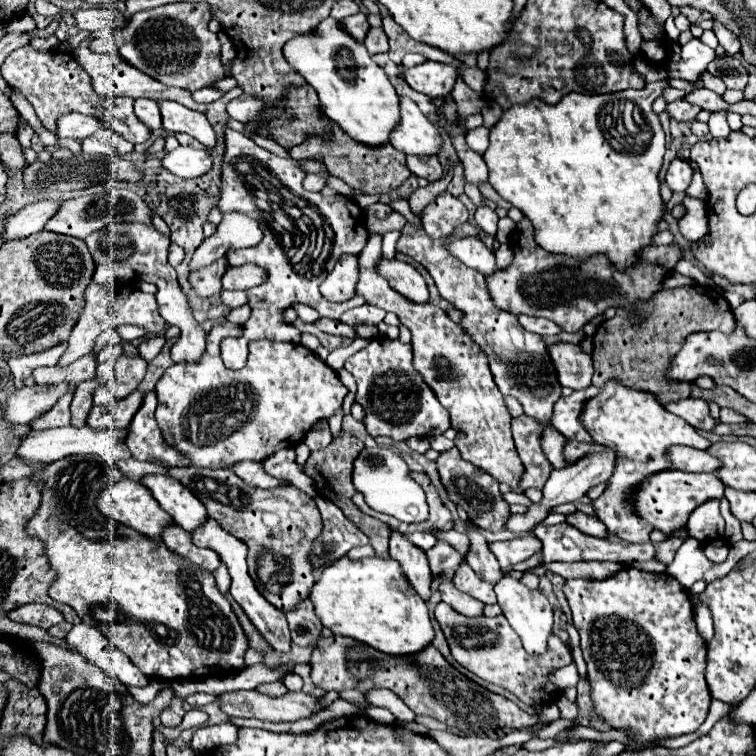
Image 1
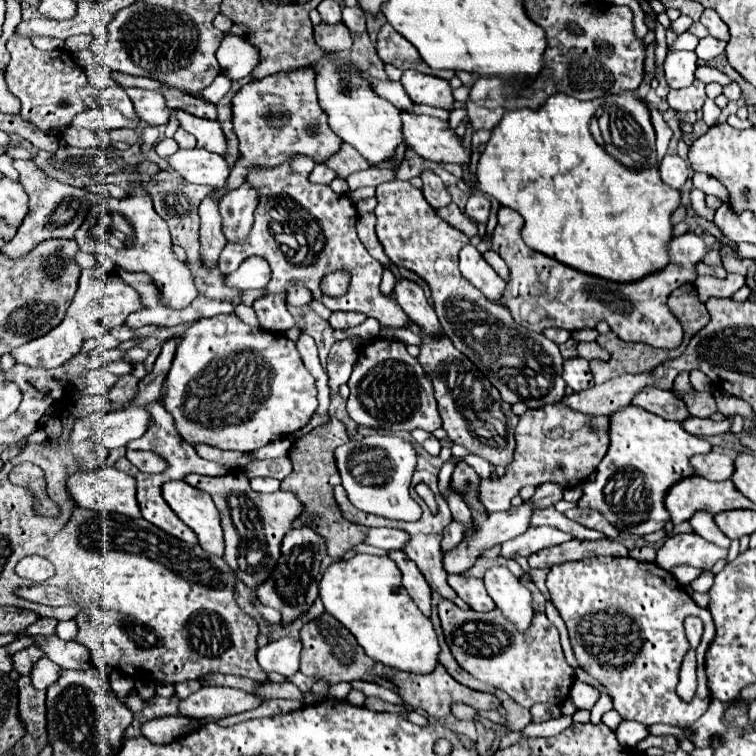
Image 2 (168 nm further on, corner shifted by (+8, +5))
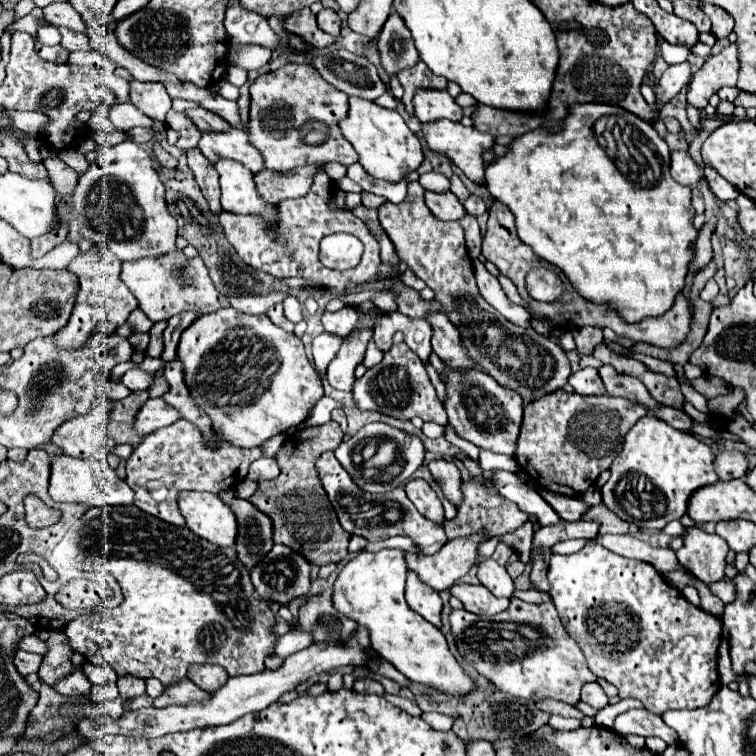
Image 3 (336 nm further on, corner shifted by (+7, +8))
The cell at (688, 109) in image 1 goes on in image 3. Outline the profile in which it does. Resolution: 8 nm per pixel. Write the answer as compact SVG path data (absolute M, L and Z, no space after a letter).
M737 44L725 46L719 54L707 58L701 70L693 74L689 84L687 102L697 106L699 110L709 104L709 98L723 86L735 86L739 76L739 58L737 58Z

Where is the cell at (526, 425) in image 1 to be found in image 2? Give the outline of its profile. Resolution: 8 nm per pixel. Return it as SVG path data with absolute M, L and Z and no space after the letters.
M554 403L544 409L528 409L520 415L516 425L516 449L514 461L508 465L504 477L496 481L484 481L480 485L480 501L488 511L510 509L512 497L526 485L538 487L544 481L556 481L560 485L574 487L596 469L608 449L608 417L584 417L568 409L566 405Z

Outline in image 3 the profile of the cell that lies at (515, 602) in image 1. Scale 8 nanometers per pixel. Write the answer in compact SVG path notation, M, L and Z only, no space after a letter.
M493 558L481 560L477 564L477 578L495 596L505 596L505 598L513 596L513 580L511 580L511 576Z

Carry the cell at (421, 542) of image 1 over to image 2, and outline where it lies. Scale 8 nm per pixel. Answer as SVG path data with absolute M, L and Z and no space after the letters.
M374 527L368 531L368 537L364 543L380 547L380 549L402 549L402 545L406 545L410 539L408 533L402 533L400 529L392 529L392 527Z

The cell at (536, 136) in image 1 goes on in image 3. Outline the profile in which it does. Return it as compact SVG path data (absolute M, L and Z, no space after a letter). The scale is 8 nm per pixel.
M581 104L581 106L573 106L573 110L569 112L569 118L565 118L563 122L563 130L557 132L557 134L547 134L545 130L533 130L529 134L523 134L521 138L515 138L515 142L511 144L509 152L495 160L491 166L487 166L485 170L485 176L487 176L487 190L495 196L495 200L501 200L505 202L513 216L515 216L515 226L517 226L517 236L533 248L533 252L547 260L549 264L557 266L565 276L567 280L573 284L573 288L577 290L577 294L581 294L585 300L593 302L593 304L609 304L609 308L617 310L619 316L629 322L629 324L637 324L641 322L643 318L657 318L657 316L663 316L675 302L675 296L679 292L683 292L683 288L687 286L687 272L689 272L689 264L693 260L693 244L699 236L697 228L693 226L693 218L695 218L695 210L691 206L691 188L689 186L681 186L679 182L671 180L671 174L669 174L669 148L663 144L663 148L659 150L659 160L655 164L647 162L645 168L639 166L639 172L641 172L641 180L629 180L625 174L621 174L615 166L615 162L605 154L605 150L599 146L599 142L593 130L593 125L601 116L607 116L607 114L619 114L621 110L617 106L607 106L607 104Z

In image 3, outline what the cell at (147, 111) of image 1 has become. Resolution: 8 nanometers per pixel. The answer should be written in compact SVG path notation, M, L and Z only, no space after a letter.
M131 80L131 104L155 122L165 122L165 114L171 108L171 96L161 82Z

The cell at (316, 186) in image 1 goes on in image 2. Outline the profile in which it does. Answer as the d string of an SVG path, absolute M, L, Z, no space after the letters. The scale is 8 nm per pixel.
M320 163L320 165L316 165L314 169L312 169L312 173L310 173L310 181L312 183L320 183L320 185L328 185L332 179L334 179L336 175L334 175L334 171L332 169L328 169L324 163Z

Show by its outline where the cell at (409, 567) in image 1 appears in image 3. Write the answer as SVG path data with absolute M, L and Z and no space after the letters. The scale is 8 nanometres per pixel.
M409 572L409 576L407 576L405 600L409 602L409 608L413 612L423 616L433 626L441 628L443 602L435 590L429 590L429 586L425 586L423 582L417 582L417 574L413 574L413 572Z

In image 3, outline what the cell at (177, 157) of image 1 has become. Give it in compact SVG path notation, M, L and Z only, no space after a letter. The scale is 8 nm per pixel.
M221 160L215 164L221 176L221 208L231 214L261 216L263 222L273 228L277 224L277 204L265 202L259 194L253 172L245 170L239 162Z

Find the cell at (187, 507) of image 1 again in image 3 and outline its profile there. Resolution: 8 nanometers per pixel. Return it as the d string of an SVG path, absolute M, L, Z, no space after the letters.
M181 492L181 514L189 530L221 547L229 547L237 538L237 518L217 494L211 492Z

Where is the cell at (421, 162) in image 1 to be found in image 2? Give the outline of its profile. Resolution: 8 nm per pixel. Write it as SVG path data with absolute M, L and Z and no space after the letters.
M424 169L424 171L420 173L420 179L424 181L422 193L424 193L426 201L428 201L428 203L430 203L434 209L444 207L444 205L448 205L448 203L452 201L452 199L450 199L450 193L446 191L444 183L440 181L440 177L438 177L434 171Z

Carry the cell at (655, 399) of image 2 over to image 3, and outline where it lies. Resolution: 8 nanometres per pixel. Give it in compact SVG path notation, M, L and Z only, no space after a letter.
M607 364L599 368L599 376L607 388L607 394L611 394L611 396L623 396L631 402L641 402L641 404L649 406L651 412L661 406L659 402L653 402L653 398L649 398L643 382L639 382L639 378L619 374L617 370L613 370L613 366L607 366Z

